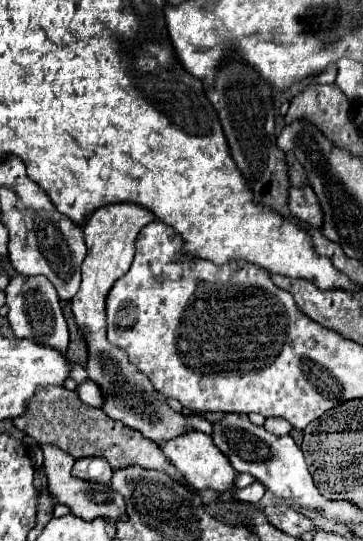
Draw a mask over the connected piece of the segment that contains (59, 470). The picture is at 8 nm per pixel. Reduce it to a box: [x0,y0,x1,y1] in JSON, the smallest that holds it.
[42,445,126,523]

